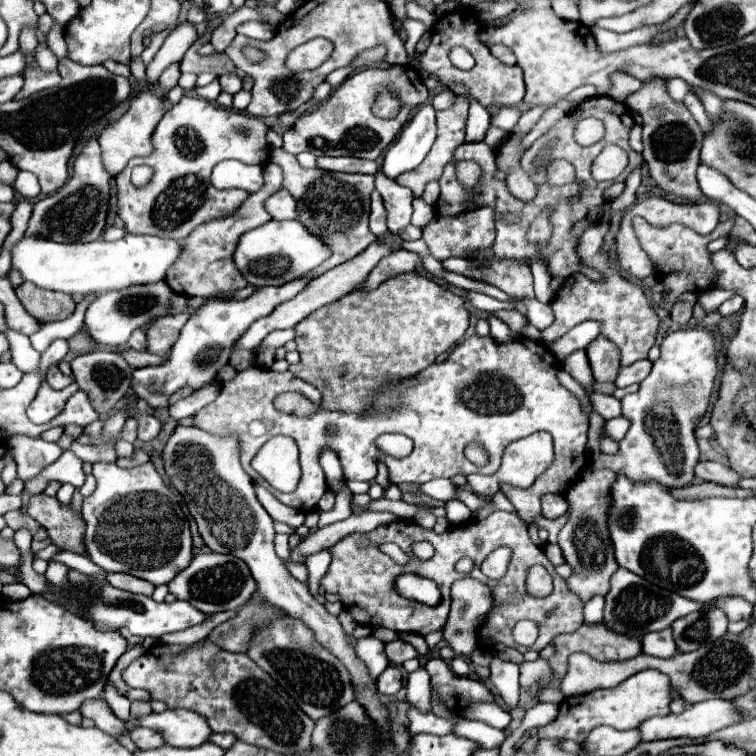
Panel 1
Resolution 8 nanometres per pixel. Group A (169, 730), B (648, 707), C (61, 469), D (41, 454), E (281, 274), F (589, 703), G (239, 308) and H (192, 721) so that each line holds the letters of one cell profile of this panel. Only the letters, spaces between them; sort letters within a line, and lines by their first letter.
A H
B F
C
D
E
G

